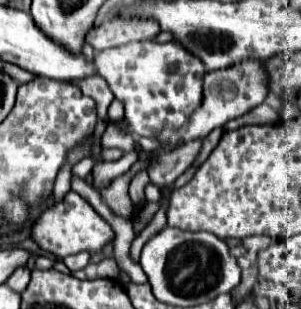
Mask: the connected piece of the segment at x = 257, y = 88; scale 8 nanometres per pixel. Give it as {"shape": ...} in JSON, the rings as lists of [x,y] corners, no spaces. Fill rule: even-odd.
{"shape":[[[245,59],[239,65],[233,65],[229,69],[209,71],[203,79],[203,103],[191,113],[191,119],[181,129],[179,141],[187,143],[193,139],[207,137],[215,127],[223,127],[227,121],[237,119],[247,111],[251,111],[253,107],[261,105],[267,93],[269,93],[267,71],[263,67],[263,61],[259,59]]]}

